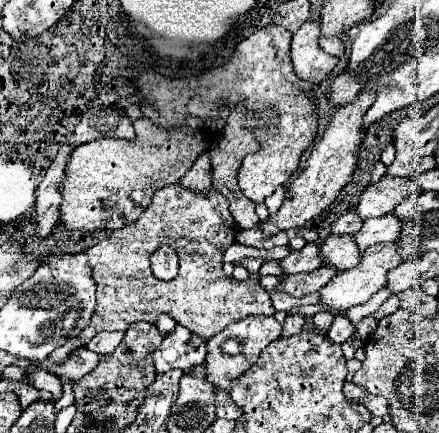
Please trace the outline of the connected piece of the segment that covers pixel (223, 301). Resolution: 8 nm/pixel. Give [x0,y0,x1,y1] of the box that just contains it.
[47,184,275,364]

